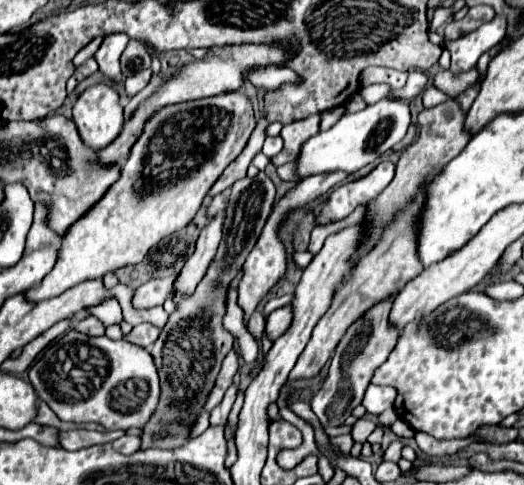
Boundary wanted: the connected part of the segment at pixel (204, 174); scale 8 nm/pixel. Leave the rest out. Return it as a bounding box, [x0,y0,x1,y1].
[24,92,256,300]

